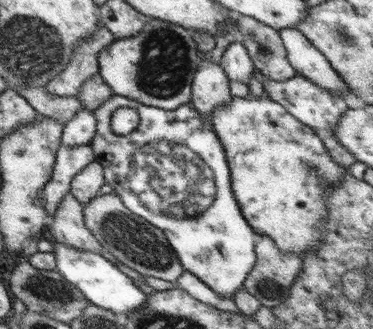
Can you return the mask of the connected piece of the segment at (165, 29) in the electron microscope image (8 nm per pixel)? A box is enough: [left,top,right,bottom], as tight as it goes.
[97,19,202,110]

